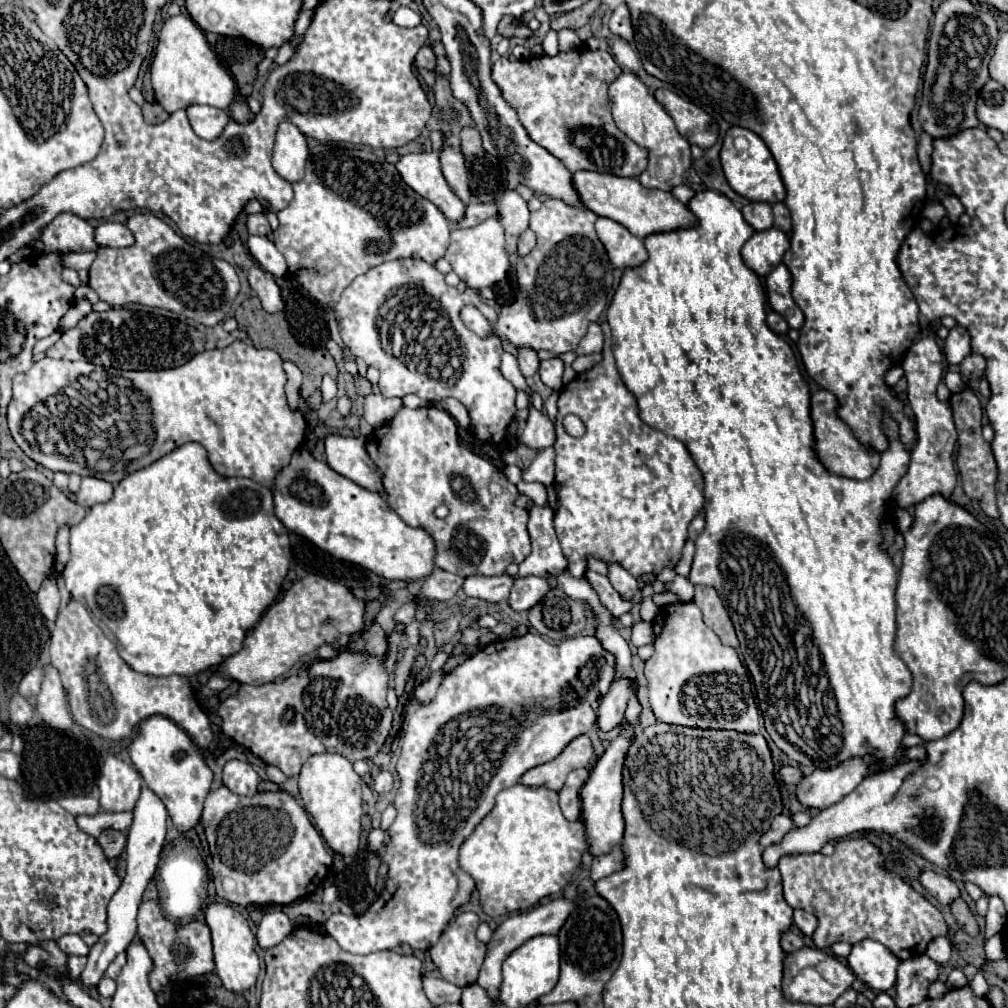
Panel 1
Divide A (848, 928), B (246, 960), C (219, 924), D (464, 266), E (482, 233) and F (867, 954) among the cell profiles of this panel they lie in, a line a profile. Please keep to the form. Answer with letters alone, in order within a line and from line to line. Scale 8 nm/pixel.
A
B C
D E
F

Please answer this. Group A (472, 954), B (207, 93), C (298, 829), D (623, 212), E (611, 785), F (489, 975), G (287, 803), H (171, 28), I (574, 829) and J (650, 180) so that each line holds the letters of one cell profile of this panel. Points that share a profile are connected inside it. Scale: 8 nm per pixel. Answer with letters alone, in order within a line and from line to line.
A
B H
C G
D
E
F
I
J

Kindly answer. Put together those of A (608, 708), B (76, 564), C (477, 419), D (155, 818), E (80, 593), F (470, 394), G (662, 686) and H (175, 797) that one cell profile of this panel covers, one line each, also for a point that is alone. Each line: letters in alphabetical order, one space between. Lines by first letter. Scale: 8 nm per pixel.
A
B E
C F
D
G
H

